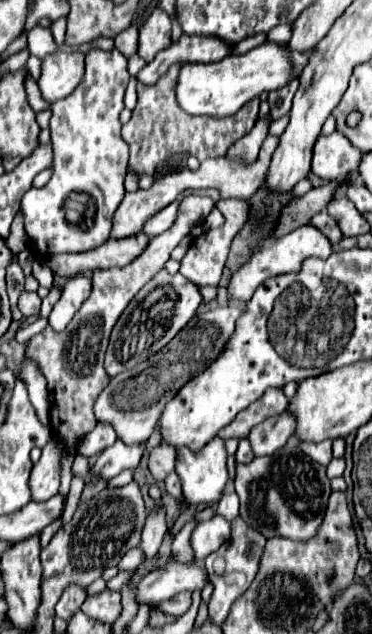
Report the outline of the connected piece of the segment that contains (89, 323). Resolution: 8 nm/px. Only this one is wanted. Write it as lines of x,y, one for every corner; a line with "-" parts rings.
186,196
180,202
178,218
164,234
150,240
148,248
128,266
124,268
110,268
110,270
94,270
92,272
92,292
88,300
82,304
82,308
76,312
68,328
60,334
56,334
50,326
30,338
26,342
26,354
32,358
32,362
38,364
40,372
48,380
48,400
52,406
52,432
62,440
66,448
72,448
80,442
84,434
88,434
96,426
96,418
92,414
92,404
96,396
104,390
104,386
110,382
110,376
104,372
104,352
108,346
110,332
124,312
124,308
130,304
134,294
150,280
154,274
158,274
166,260
170,258
170,252
180,244
184,236
192,232
192,228
198,224
198,220
204,220
212,208
214,200
206,196

